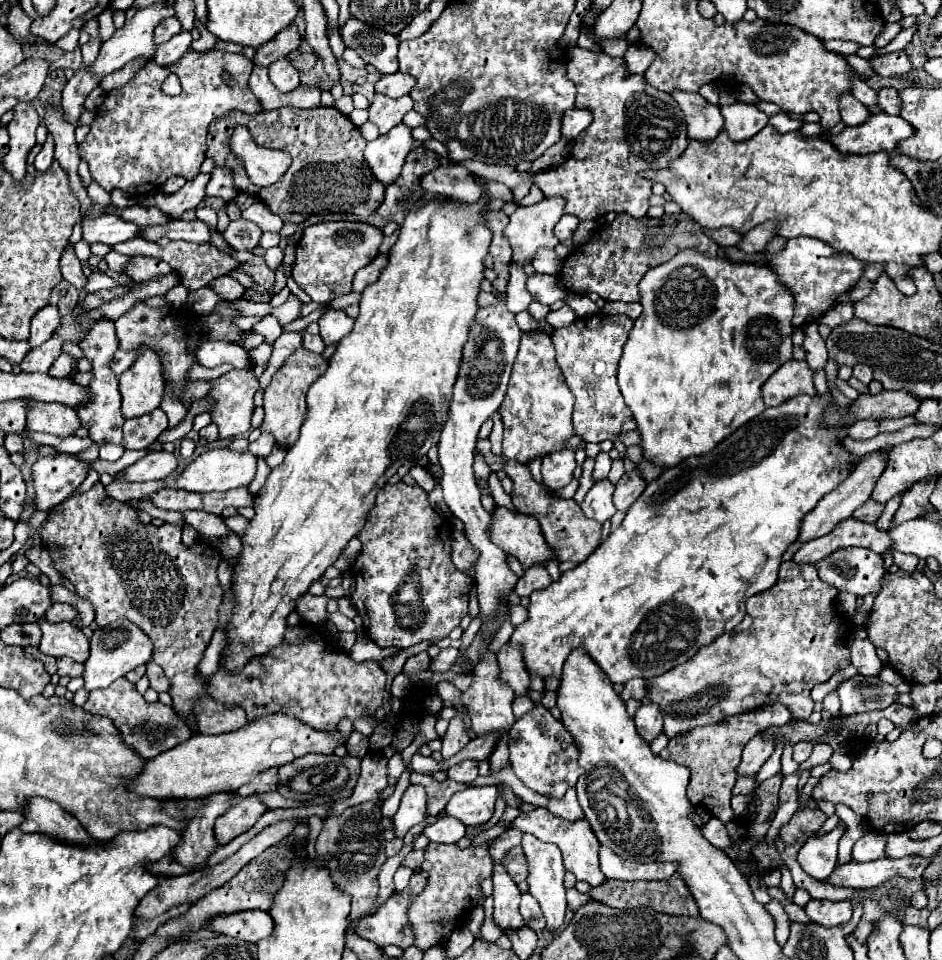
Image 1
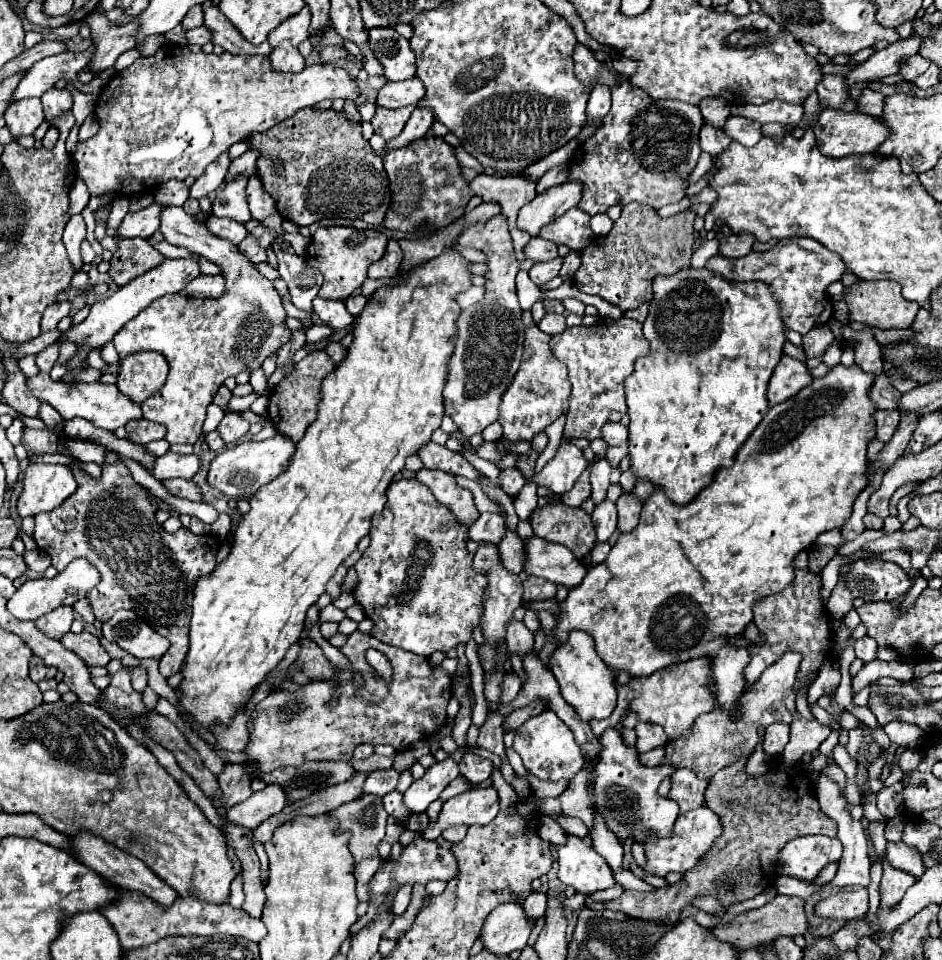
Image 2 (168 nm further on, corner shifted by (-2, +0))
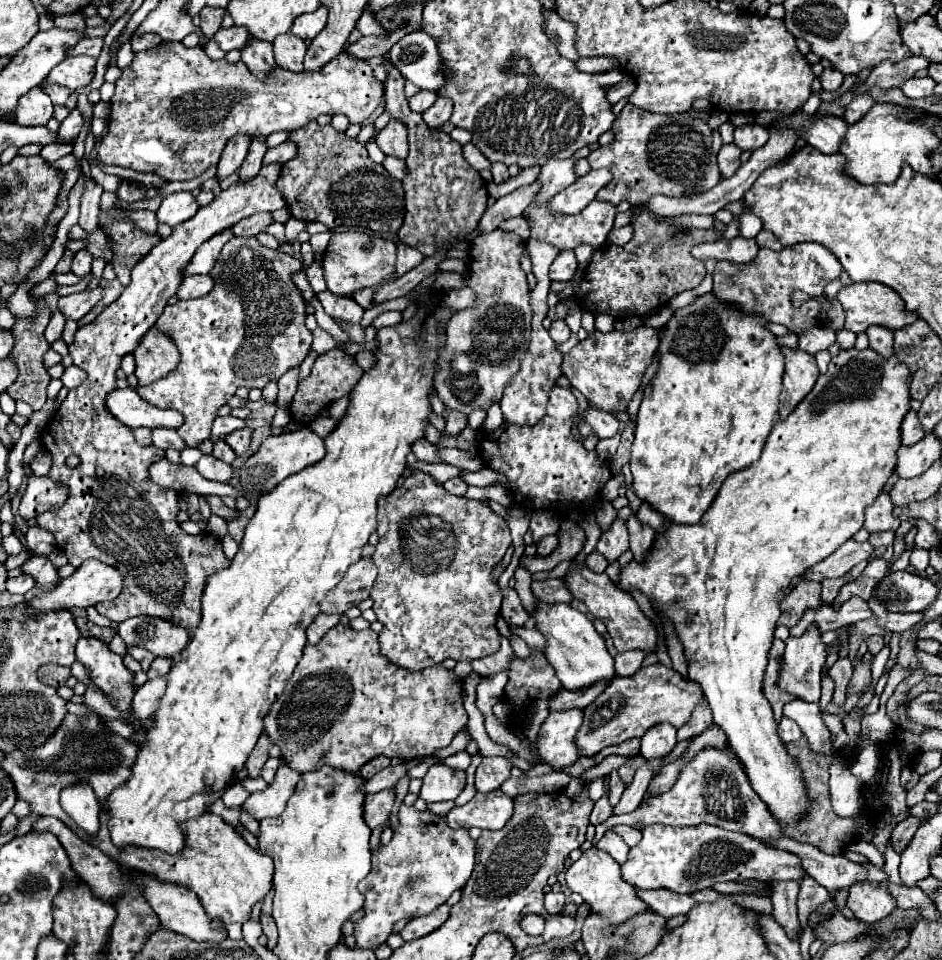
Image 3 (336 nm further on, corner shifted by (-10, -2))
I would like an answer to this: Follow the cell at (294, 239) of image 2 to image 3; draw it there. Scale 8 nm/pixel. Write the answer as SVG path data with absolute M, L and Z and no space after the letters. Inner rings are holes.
M326 231L326 233L318 233L318 235L312 235L310 245L312 245L314 253L324 253L324 249L326 249L326 245L328 245L330 237L332 237L332 233L330 233L330 231Z

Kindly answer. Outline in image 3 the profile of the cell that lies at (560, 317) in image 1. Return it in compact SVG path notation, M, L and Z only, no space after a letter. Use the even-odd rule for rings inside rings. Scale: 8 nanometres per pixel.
M554 321L552 323L552 327L550 327L550 337L556 341L556 343L564 343L564 341L568 341L570 339L570 329L568 329L568 325L564 323L564 321Z

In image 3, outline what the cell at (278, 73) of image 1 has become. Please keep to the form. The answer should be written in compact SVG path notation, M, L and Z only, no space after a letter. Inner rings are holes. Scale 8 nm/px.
M284 33L282 37L274 39L274 57L278 67L288 69L288 71L302 71L304 65L304 53L306 53L306 45L300 37L296 37L294 33Z

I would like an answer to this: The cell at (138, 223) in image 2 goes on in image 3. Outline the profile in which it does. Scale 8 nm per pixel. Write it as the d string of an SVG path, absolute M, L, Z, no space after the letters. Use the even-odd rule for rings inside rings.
M178 191L178 193L170 193L162 199L162 205L156 215L158 215L160 223L168 223L170 227L174 227L174 225L194 217L198 209L200 209L198 199L190 191Z

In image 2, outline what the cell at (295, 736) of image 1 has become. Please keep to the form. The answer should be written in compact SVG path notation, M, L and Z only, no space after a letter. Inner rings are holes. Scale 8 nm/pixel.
M354 631L348 637L342 653L350 659L352 667L366 677L364 691L356 695L350 685L350 673L340 671L338 705L326 707L332 695L332 683L312 681L298 687L286 679L282 683L282 691L270 693L258 703L258 711L262 713L256 715L256 731L250 733L250 741L244 751L250 757L244 763L250 775L256 775L258 771L270 773L286 765L300 767L304 761L350 761L354 747L360 743L384 743L392 745L396 751L406 751L412 743L430 737L446 723L446 705L452 697L452 677L444 669L434 669L428 665L426 657L384 645L372 635L364 635L360 631ZM370 647L382 651L390 659L394 669L390 687L380 677L372 675L372 667L364 659L364 651Z

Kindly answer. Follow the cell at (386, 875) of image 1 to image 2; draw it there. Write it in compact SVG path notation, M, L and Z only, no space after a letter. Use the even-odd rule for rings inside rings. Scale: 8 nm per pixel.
M480 787L464 791L448 799L433 826L422 833L424 839L434 840L450 825L488 825L498 815L498 793L494 787Z

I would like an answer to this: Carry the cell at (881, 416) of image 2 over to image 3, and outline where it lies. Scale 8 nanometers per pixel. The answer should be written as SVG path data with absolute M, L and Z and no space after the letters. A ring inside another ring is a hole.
M910 411L904 417L904 423L902 423L902 445L914 445L924 435L926 433L922 433L922 427L920 427L920 421L918 421L918 413L916 411Z

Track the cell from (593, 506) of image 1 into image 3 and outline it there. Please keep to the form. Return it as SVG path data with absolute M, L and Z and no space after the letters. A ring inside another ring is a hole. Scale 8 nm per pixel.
M616 519L612 523L612 529L602 533L596 551L604 555L608 563L614 563L624 551L628 549L628 531L626 531L626 521Z

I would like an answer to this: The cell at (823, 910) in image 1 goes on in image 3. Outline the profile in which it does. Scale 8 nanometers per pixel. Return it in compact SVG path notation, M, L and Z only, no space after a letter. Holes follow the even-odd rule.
M860 881L850 887L846 905L852 909L854 917L864 923L882 921L896 907L894 897L890 897L890 891L884 885L868 881Z

